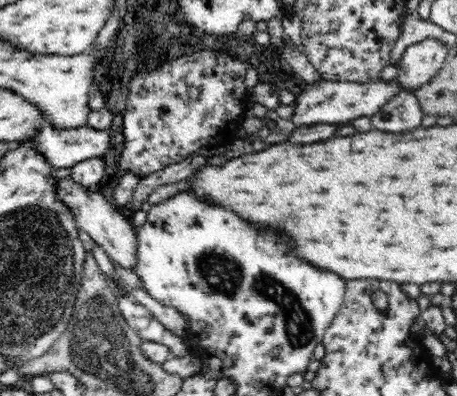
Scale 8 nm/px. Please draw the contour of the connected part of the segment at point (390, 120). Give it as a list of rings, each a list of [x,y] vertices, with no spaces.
[[[401,92],[384,105],[375,117],[371,117],[371,123],[375,129],[401,133],[419,127],[423,116],[424,111],[417,96],[411,92]]]

